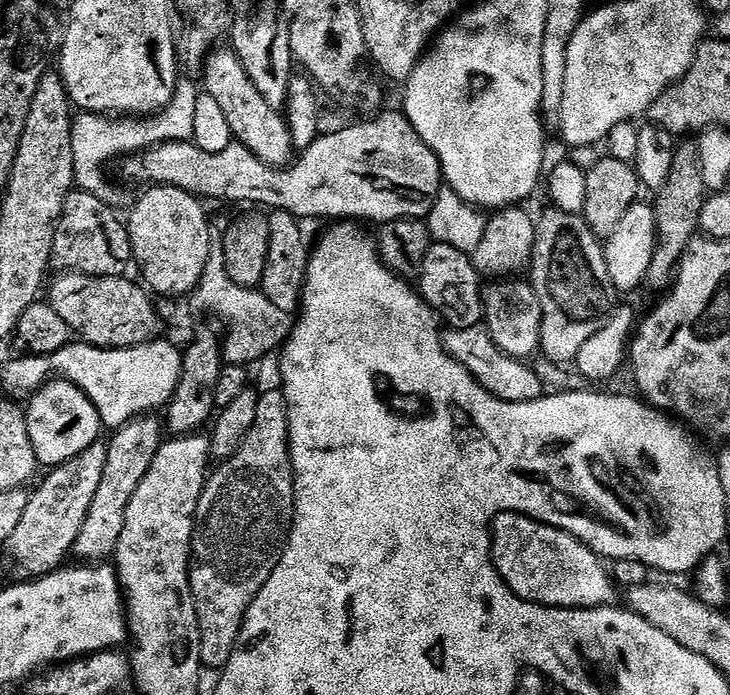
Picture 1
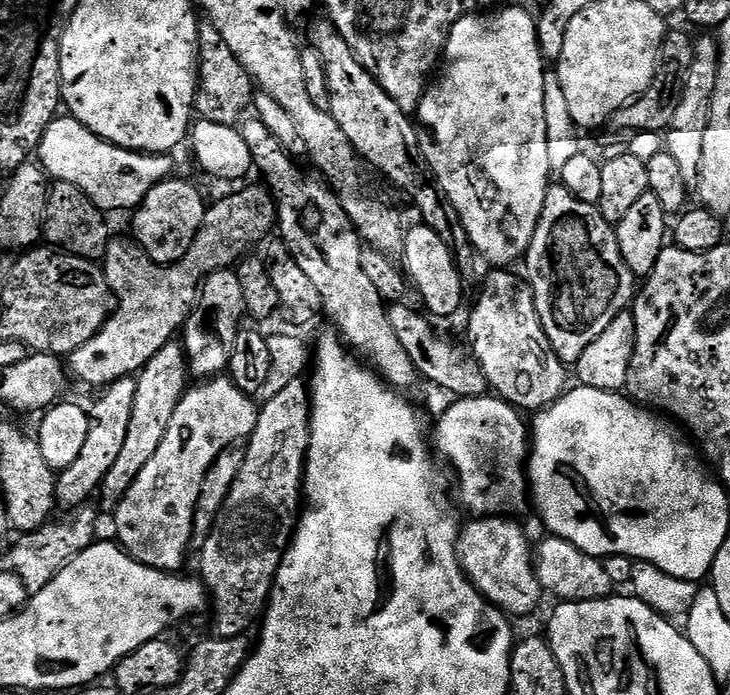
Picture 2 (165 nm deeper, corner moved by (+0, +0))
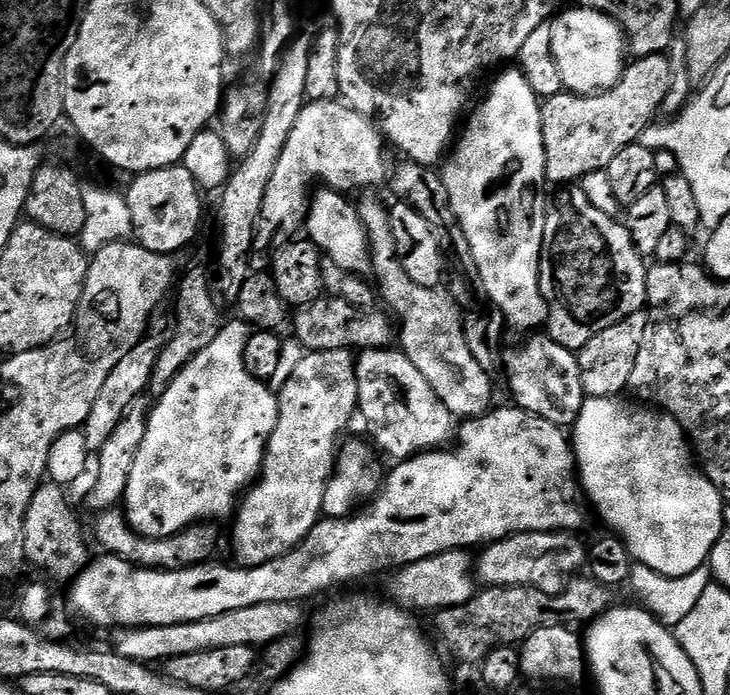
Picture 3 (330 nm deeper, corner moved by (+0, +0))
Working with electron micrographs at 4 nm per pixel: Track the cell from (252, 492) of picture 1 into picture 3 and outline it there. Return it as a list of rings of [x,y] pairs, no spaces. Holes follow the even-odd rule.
[[[349,349],[308,352],[297,362],[284,389],[278,392],[278,422],[264,451],[264,466],[259,469],[258,479],[247,489],[234,516],[236,525],[232,528],[232,552],[236,555],[237,565],[253,568],[285,556],[298,547],[322,519],[324,494],[328,491],[328,481],[338,463],[340,431],[351,422],[352,415],[357,415],[357,398],[356,356]]]

